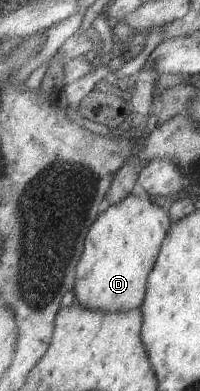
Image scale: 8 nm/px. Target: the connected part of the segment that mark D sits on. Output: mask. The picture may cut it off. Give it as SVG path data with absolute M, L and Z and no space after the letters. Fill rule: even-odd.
M137 191L117 205L106 207L93 223L79 263L75 300L101 311L131 311L145 302L151 271L169 234L172 218L145 194Z

